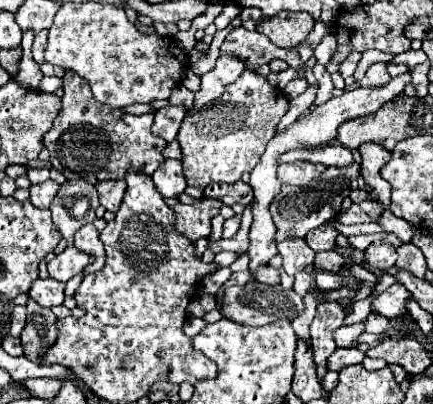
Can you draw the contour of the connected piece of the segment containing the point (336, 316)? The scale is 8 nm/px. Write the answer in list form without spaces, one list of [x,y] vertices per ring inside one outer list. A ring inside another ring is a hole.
[[[322,302],[316,308],[316,316],[310,324],[310,336],[314,346],[314,362],[318,366],[318,378],[324,378],[326,360],[336,350],[332,334],[344,324],[344,306],[340,302]]]

